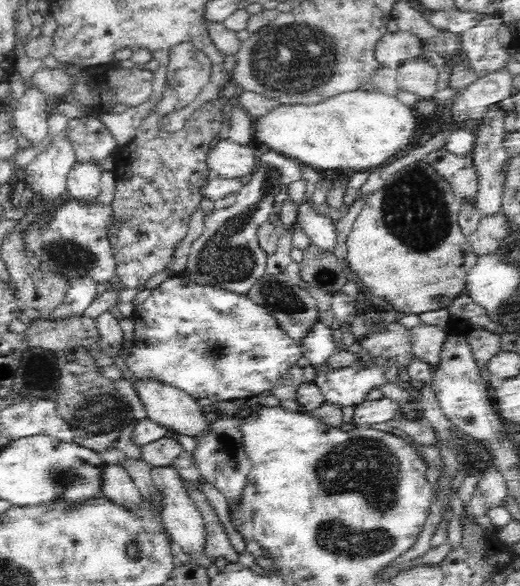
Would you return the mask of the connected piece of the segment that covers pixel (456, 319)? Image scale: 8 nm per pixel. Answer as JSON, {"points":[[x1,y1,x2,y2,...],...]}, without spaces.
{"points":[[465,290,447,309,451,316,450,323,445,328,448,337,454,335,454,337,468,338,479,331,492,333,489,316,468,296]]}

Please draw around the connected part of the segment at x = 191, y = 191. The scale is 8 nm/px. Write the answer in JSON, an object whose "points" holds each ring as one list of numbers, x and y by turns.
{"points":[[206,102,186,122,182,130,174,133,163,133,159,129,158,118,141,118,138,136,126,144,118,147,114,154,116,166,114,176,116,177,116,190,114,190,114,202,111,206,118,218,122,219,122,226,118,229,111,227,111,239,117,256,117,272,120,288,109,289,98,295,84,311,84,316,98,318,100,314,109,312,110,308,116,306,119,300,119,291,122,288,137,288,145,285,152,276,163,270,168,270,173,257,178,251,178,246,189,234,189,222,194,209,199,208,202,200,202,186,211,178,206,164,212,139,220,132,223,123,221,108,216,102]]}

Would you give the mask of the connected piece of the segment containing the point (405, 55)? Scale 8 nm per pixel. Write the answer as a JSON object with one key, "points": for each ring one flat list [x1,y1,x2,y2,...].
{"points":[[410,31,388,32,375,48,375,57,381,66,398,70,406,60,422,55,423,42]]}

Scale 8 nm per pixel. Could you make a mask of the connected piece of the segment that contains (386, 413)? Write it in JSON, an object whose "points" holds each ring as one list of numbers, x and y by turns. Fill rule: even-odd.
{"points":[[383,397,375,400,366,400,355,406,352,423,358,428,372,428,376,424,384,424,392,418,397,418,400,404]]}

